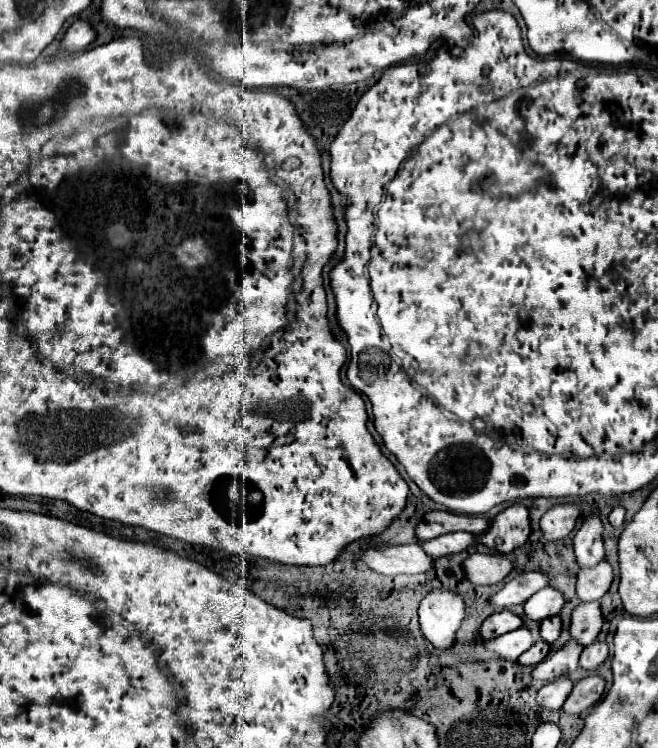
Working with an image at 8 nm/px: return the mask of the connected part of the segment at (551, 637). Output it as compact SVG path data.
M559 615L547 617L541 621L541 637L547 643L553 643L555 639L559 639L559 635L561 635L561 617Z

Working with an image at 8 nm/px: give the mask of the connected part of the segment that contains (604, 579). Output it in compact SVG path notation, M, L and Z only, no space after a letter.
M607 559L595 565L595 569L581 569L577 573L577 595L581 601L599 601L611 587L613 567Z

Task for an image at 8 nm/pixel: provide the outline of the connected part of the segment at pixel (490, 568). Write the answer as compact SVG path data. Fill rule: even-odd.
M473 553L463 571L473 585L495 585L513 571L513 559L501 553Z

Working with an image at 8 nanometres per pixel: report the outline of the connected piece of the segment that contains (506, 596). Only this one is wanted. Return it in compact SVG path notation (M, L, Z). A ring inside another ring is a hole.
M525 571L515 577L511 577L493 597L491 605L497 609L507 609L511 605L525 603L531 595L535 595L539 589L549 585L549 577L541 571Z

